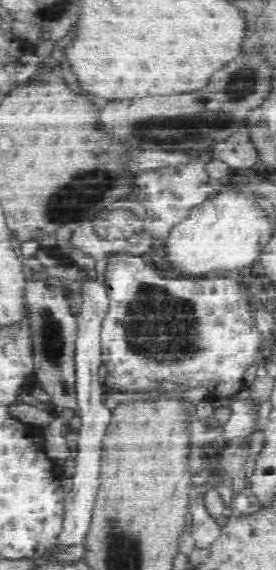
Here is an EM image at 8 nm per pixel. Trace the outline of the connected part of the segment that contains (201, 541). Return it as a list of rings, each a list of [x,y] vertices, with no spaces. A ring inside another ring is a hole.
[[[197,495],[192,500],[190,513],[191,523],[189,527],[189,533],[195,540],[195,547],[197,549],[205,549],[215,543],[219,539],[221,527],[215,518],[209,515],[209,512],[205,509],[203,496]]]

